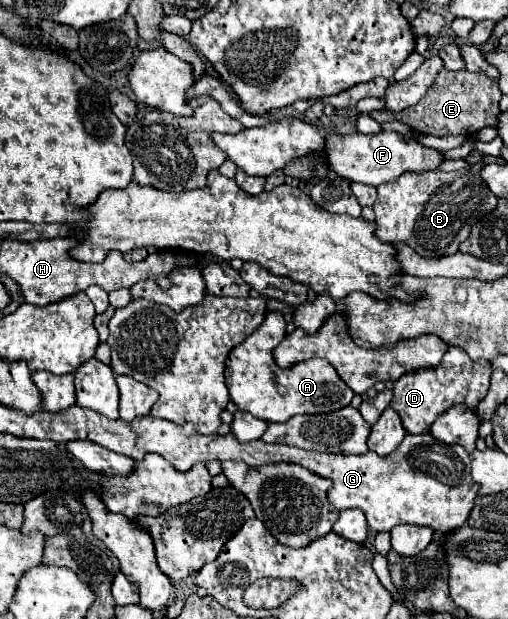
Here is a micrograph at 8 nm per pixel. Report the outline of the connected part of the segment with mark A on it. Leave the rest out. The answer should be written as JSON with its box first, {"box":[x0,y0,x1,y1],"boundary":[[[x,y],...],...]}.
{"box":[226,312,354,422],"boundary":[[[266,312],[264,324],[248,336],[236,350],[230,352],[226,362],[226,386],[232,402],[252,416],[266,422],[286,422],[296,414],[324,414],[348,406],[354,392],[340,380],[338,372],[328,360],[312,358],[298,366],[280,368],[274,362],[274,348],[287,336],[286,320],[280,312]]]}

